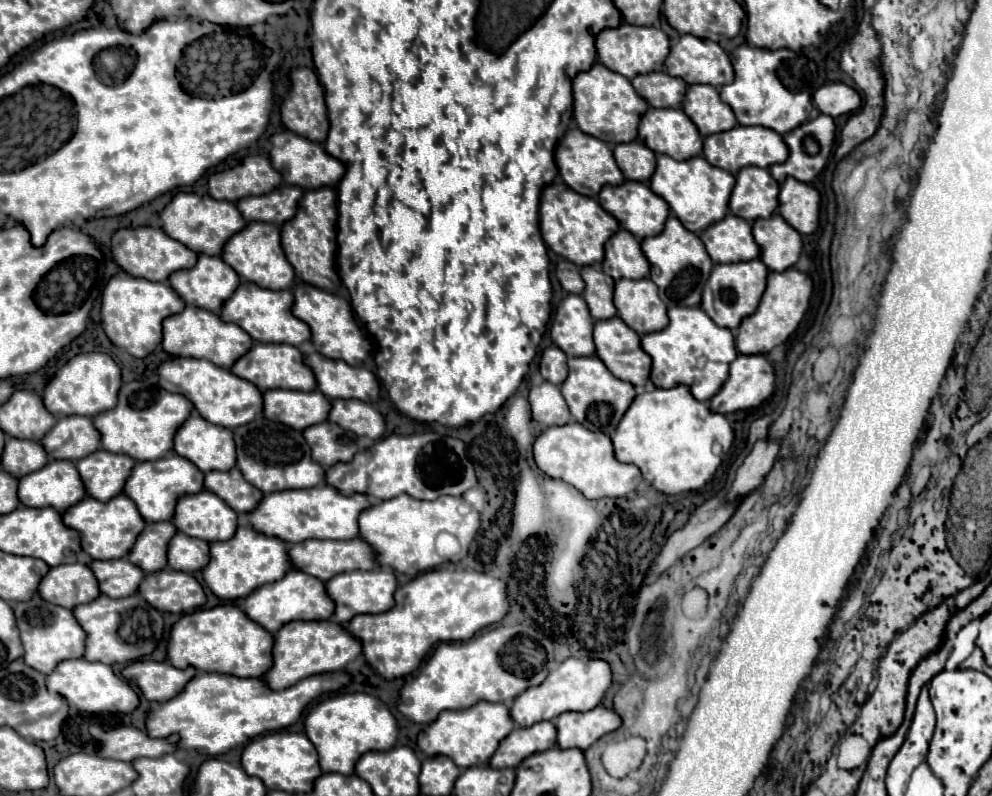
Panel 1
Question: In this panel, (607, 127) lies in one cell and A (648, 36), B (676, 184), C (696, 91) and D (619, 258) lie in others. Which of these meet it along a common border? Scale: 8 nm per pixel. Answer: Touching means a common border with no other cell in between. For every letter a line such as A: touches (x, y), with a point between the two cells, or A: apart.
A: touches (613, 70)
B: apart
C: apart
D: apart

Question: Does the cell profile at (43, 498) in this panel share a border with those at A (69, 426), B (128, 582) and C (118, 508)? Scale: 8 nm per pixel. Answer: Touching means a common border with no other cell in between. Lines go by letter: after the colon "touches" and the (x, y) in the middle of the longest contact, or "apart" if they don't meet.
A: touches (62, 459)
B: apart
C: touches (73, 504)

